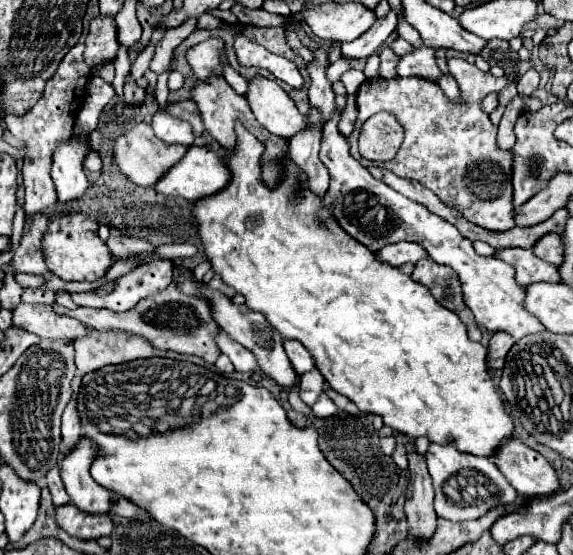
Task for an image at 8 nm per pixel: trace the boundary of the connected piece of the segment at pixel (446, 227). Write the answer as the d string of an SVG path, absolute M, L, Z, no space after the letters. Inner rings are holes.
M335 96L335 104L337 104L337 110L323 124L323 140L321 140L319 158L331 174L329 194L325 196L325 200L333 204L333 198L335 198L333 212L339 224L345 228L345 232L349 232L355 240L359 240L373 252L379 252L383 246L395 244L401 240L421 244L435 262L451 266L459 274L459 280L463 284L463 300L467 308L473 312L477 326L489 332L507 332L513 340L519 340L525 334L543 330L543 324L521 308L523 288L513 280L513 266L505 264L503 260L495 260L493 256L479 256L473 250L473 244L465 240L465 236L461 236L461 232L457 232L453 224L429 212L423 204L405 198L391 186L373 178L371 172L363 168L349 154L349 142L337 128L341 110L345 106L345 96Z

